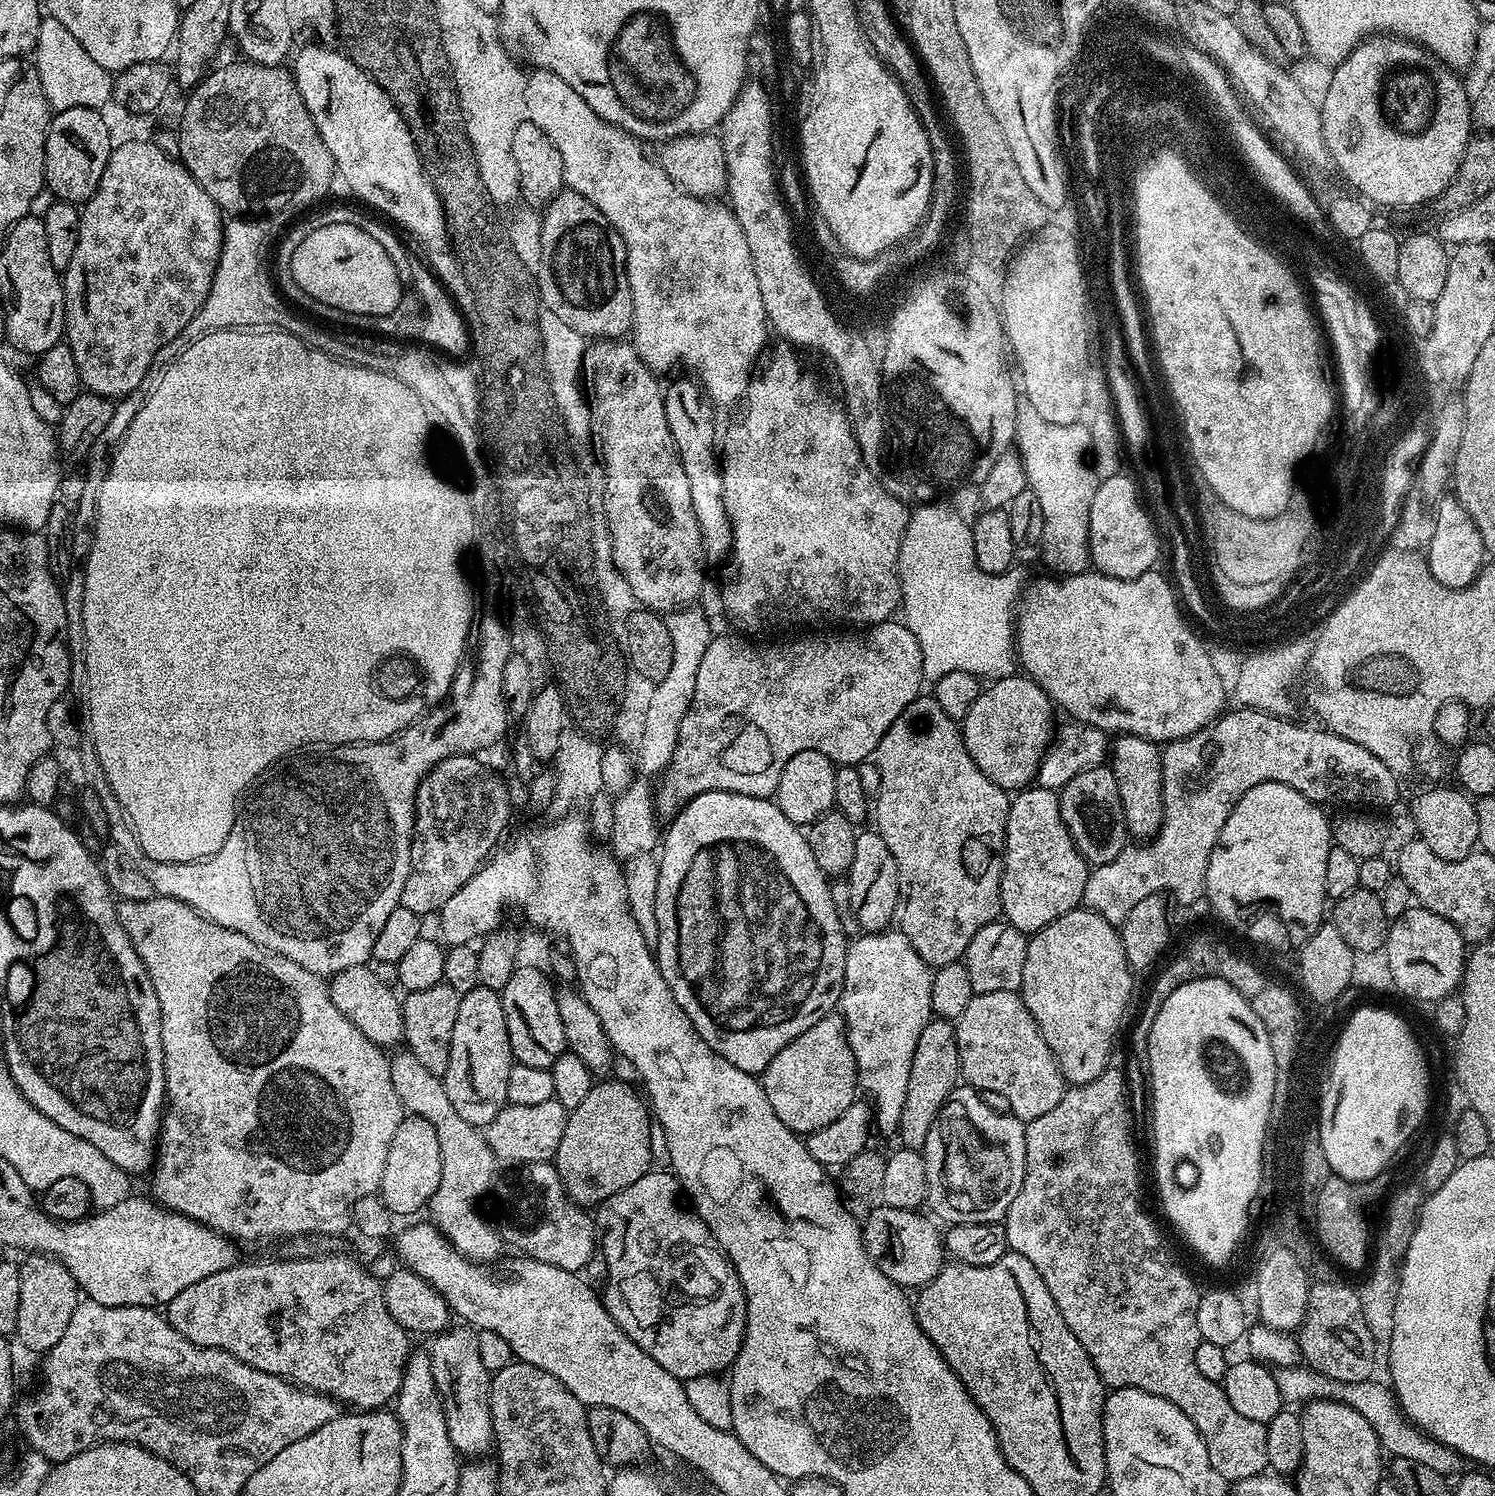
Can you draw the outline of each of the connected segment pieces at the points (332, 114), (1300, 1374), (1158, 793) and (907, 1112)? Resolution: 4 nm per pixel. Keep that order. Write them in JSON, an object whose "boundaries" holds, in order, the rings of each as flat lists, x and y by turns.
{"boundaries":[[[308,44,298,52,295,53,296,61,294,56,290,68,296,77,304,109,315,122,326,150,330,150,334,158,339,179,348,183,348,188,354,195,361,196,366,203,373,204,378,211,397,220,406,231,413,232,429,249,437,242,448,240,448,225,438,219,435,199,417,177,420,164,415,164,413,155,410,154,404,133,404,120,400,119,399,110,390,106,389,100,382,99,382,94,377,89,378,82,372,81,343,51,331,52,328,48]],[[1307,1366,1277,1367,1275,1373,1278,1390,1289,1405,1303,1406,1310,1400,1342,1402,1346,1406,1358,1410,1358,1414,1362,1414,1362,1418,1366,1418,1366,1422,1370,1422,1370,1426,1374,1426,1374,1434,1380,1440,1380,1447,1387,1455,1389,1452,1389,1457,1410,1458,1410,1462,1422,1462,1422,1466,1430,1466,1430,1470,1442,1474,1445,1478,1451,1477,1451,1472,1459,1473,1461,1471,1462,1457,1460,1453,1455,1452,1452,1448,1447,1448,1444,1444,1439,1444,1437,1440,1424,1435,1415,1424,1411,1424,1404,1417,1404,1411,1396,1401,1391,1387,1384,1385,1383,1388,1382,1385,1376,1384,1375,1379,1362,1382,1338,1382]],[[1117,735,1110,744,1110,767,1118,782,1122,814,1129,833,1136,838,1155,836,1164,821,1164,761,1157,741]],[[933,1018,918,1037,918,1046,914,1046,914,1062,910,1062,910,1082,906,1082,906,1102,902,1105,898,1129,899,1143,903,1147,923,1149,930,1126,934,1126,942,1106,961,1080,956,1025,951,1020]]]}

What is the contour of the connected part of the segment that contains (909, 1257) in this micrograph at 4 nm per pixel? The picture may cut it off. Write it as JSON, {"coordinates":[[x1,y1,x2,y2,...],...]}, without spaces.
{"coordinates":[[879,1206,863,1221,864,1245,870,1258,895,1284,905,1290,919,1290,940,1273,946,1263,941,1229,936,1229,919,1211]]}

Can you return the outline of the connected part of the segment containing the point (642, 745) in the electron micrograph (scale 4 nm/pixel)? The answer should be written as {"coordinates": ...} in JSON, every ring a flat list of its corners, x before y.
{"coordinates":[[679,609,667,617,672,646,672,664,670,664,670,671,662,678,655,696,649,701,642,738,634,752,634,764,639,775,641,773,644,776,656,775,657,777,667,768,676,749,681,719,688,712,689,704,693,700,698,665,712,637,707,615,704,616,694,609]]}

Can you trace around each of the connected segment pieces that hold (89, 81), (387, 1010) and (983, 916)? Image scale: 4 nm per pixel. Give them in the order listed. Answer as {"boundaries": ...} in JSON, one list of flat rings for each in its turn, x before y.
{"boundaries":[[[49,16,41,19,38,38,32,51,32,62,39,75,39,81,42,82,44,97,47,98,49,107,53,111,74,108,95,108,100,110,103,109,102,106,106,102,111,101,113,75,100,66,98,62,95,62,94,58,91,58,90,54,82,49,81,43,74,38,70,30,66,30,57,19]],[[359,964,352,966,350,970,337,972,331,977,328,993,334,1006,338,1006,338,1010,342,1010,342,1014,346,1014,346,1018,350,1018,350,1022,354,1022,354,1026,358,1026,358,1030,362,1030,362,1034,370,1038,370,1042,388,1050,391,1049,391,1044,399,1045,403,1041,401,997,399,995,396,997,398,994,396,988,391,988,386,986,386,982,381,982,375,967]],[[928,694,913,699,911,704,905,704,902,714,889,726,886,734,880,737,879,744,875,745,874,763,880,772,880,792,874,798,874,828,880,833,882,842,890,846,890,854,894,854,894,862,898,866,896,877,900,883,900,901,896,907,895,919,898,931,908,939,910,946,914,946,914,950,918,950,918,958,922,958,922,962,926,962,929,968,935,970,947,964,957,963,970,946,970,938,974,938,974,934,978,934,982,926,991,924,1001,915,1000,879,1004,873,1004,839,1010,803,1009,793,990,782,990,778,986,778,986,774,978,770,974,758,970,758,964,745,961,725,949,718,946,710,942,710,942,706,938,706,938,702]]]}

